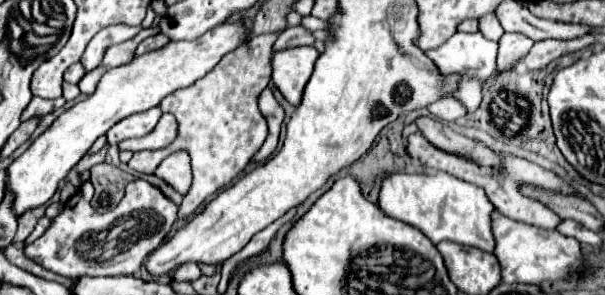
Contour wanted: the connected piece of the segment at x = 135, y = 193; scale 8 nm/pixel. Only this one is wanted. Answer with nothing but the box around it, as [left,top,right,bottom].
[25,180,177,278]

